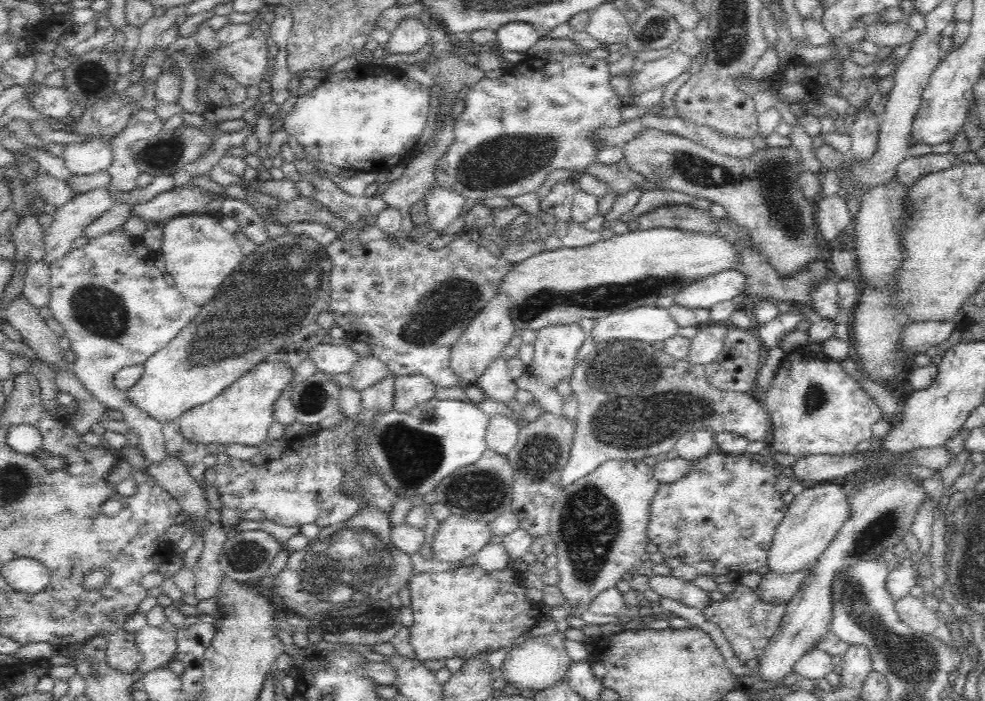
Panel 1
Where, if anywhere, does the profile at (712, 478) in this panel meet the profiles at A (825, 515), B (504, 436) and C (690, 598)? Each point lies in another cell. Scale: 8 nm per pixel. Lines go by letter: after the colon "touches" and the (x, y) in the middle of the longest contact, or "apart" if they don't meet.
A: touches (774, 533)
B: apart
C: touches (679, 578)

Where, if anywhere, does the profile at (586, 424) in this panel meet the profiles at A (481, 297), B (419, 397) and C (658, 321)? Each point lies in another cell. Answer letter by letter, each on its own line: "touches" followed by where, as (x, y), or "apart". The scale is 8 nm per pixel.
A: apart
B: apart
C: touches (625, 340)

